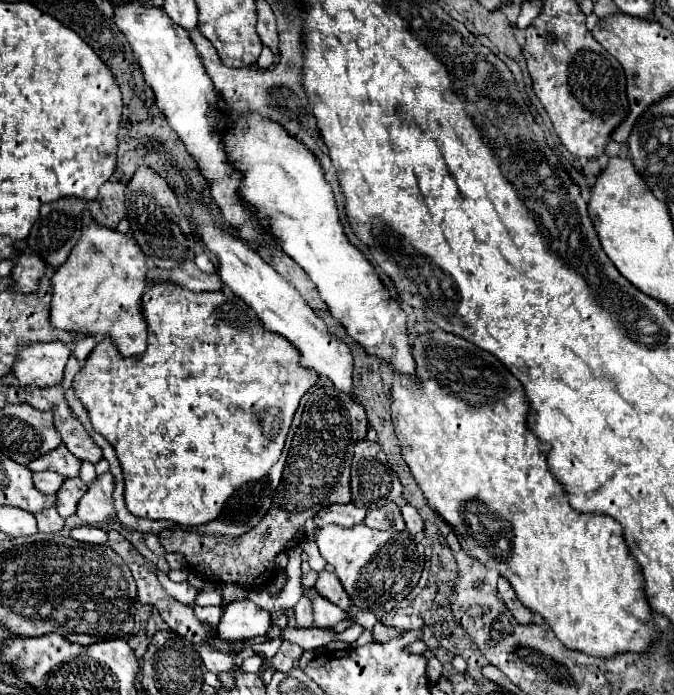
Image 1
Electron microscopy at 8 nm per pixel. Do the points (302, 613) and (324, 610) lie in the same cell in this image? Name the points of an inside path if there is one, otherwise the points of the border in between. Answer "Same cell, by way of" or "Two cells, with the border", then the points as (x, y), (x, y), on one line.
Two cells, with the border (301, 598), (309, 599), (313, 611), (313, 624)

